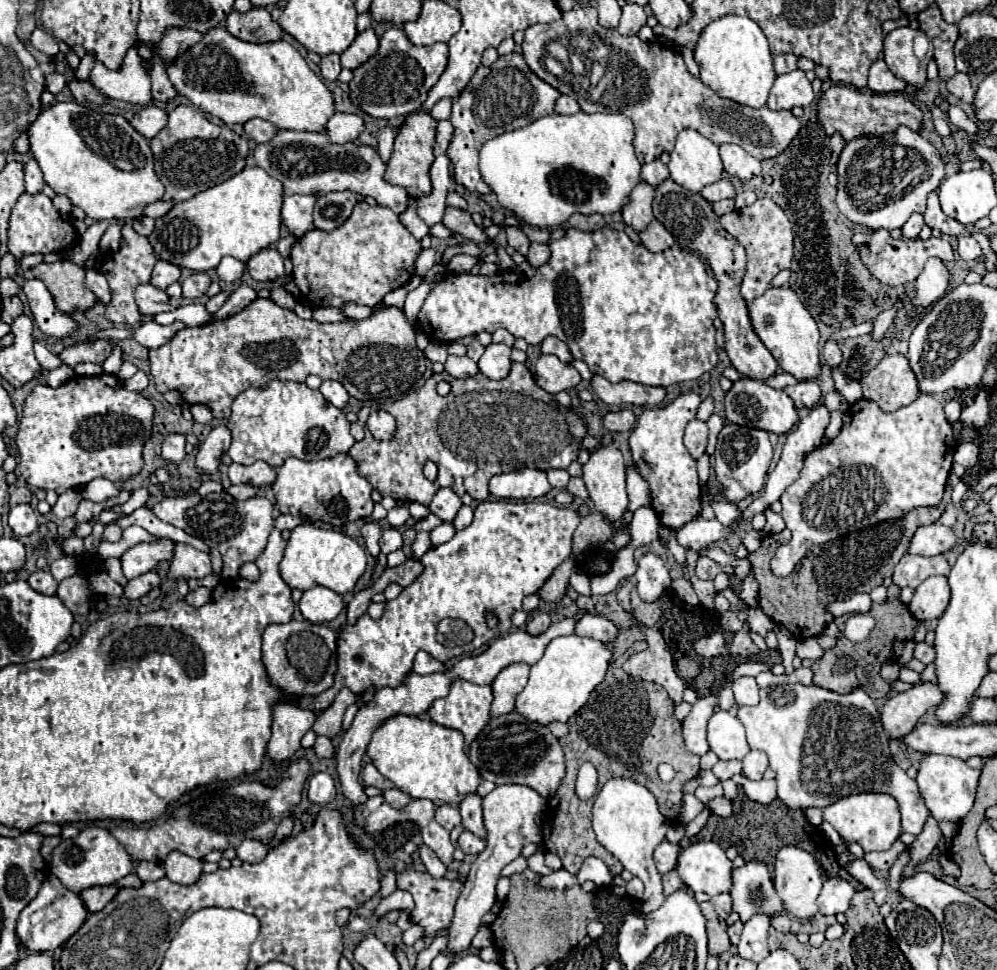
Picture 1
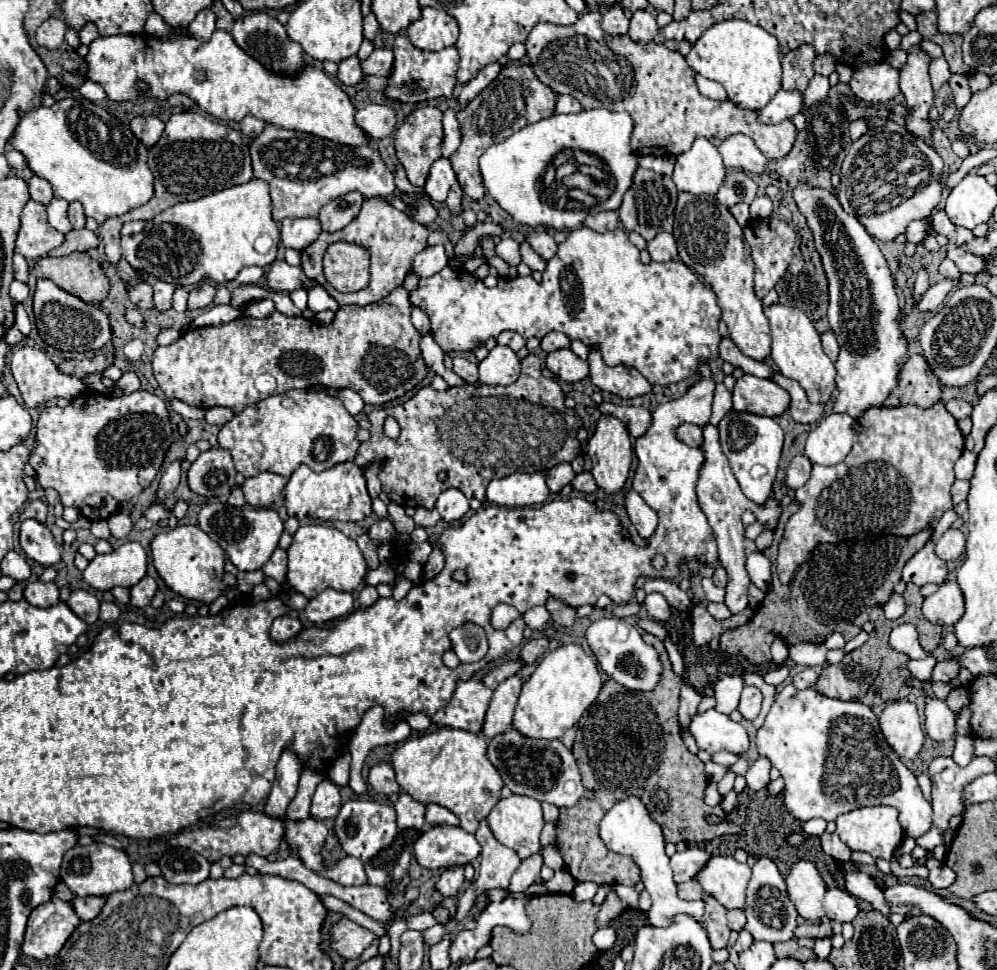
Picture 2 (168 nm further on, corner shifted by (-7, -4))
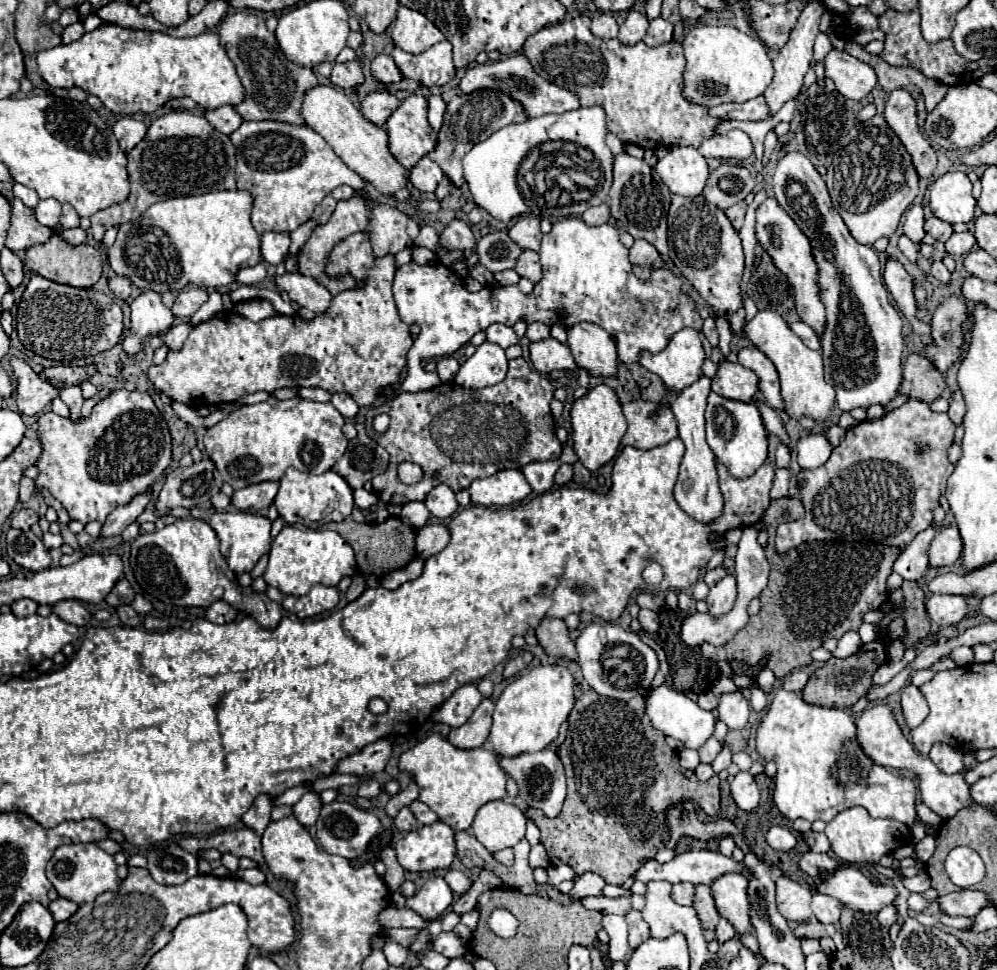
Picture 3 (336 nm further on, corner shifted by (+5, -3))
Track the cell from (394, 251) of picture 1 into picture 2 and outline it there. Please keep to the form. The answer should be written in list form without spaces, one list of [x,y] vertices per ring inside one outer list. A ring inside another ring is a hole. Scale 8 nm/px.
[[[367,198],[361,206],[361,212],[357,214],[357,218],[353,218],[353,222],[349,222],[343,230],[337,230],[333,234],[319,234],[319,238],[307,246],[301,254],[303,254],[303,270],[309,278],[313,278],[317,284],[321,284],[339,304],[359,304],[359,306],[367,306],[373,302],[379,302],[381,298],[385,298],[391,290],[395,290],[399,284],[403,284],[403,278],[407,276],[407,272],[413,266],[413,258],[427,248],[427,236],[429,236],[429,228],[415,222],[409,214],[399,212],[397,208],[393,208],[387,200],[381,198]],[[333,242],[353,242],[359,246],[369,248],[371,252],[371,282],[365,290],[353,292],[353,294],[343,294],[339,290],[335,290],[323,276],[323,256],[329,244]]]

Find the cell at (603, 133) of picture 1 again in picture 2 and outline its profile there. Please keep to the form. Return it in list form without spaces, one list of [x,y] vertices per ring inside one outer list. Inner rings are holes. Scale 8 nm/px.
[[[605,108],[583,110],[579,114],[553,114],[545,120],[535,124],[523,126],[507,140],[493,144],[485,154],[479,158],[479,170],[483,176],[483,184],[487,194],[513,216],[517,224],[525,226],[547,226],[553,230],[573,230],[579,228],[587,214],[601,212],[601,210],[617,210],[621,206],[621,198],[625,190],[629,190],[633,182],[633,170],[637,168],[637,156],[629,150],[629,138],[633,132],[633,118],[625,112],[611,112]],[[565,148],[579,148],[591,152],[609,166],[615,178],[615,190],[603,202],[597,202],[595,208],[589,210],[557,210],[545,202],[541,202],[541,176],[549,166],[551,158],[565,150]]]

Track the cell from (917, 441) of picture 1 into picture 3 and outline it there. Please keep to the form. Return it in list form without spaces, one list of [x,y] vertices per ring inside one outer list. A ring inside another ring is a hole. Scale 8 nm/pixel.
[[[917,399],[905,401],[901,407],[897,407],[893,411],[887,411],[885,417],[879,417],[877,421],[861,421],[859,425],[847,429],[845,439],[833,449],[829,461],[823,467],[803,469],[803,471],[797,473],[799,493],[801,493],[801,501],[805,505],[805,517],[799,519],[799,521],[783,521],[783,523],[779,523],[777,537],[775,537],[775,551],[777,551],[777,555],[785,555],[785,553],[789,553],[789,549],[795,549],[797,545],[807,543],[807,541],[835,539],[835,533],[837,533],[837,537],[841,537],[845,541],[863,541],[863,539],[869,539],[869,541],[879,541],[879,543],[885,543],[885,545],[905,547],[909,541],[913,541],[913,537],[919,531],[927,529],[933,523],[933,511],[939,505],[939,495],[945,491],[947,477],[953,473],[953,465],[947,459],[947,449],[949,449],[949,445],[953,445],[953,433],[955,433],[955,425],[947,417],[947,413],[935,413],[935,411],[929,409],[929,403],[923,403],[923,401],[917,401]]]

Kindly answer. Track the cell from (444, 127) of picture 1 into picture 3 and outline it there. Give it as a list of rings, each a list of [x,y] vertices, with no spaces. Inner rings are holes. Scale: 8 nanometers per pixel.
[[[439,95],[429,97],[429,125],[433,127],[435,133],[441,131],[443,125],[443,113],[445,113],[445,103]]]

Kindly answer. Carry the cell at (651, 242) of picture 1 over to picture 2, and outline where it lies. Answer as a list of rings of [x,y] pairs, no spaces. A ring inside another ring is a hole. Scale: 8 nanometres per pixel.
[[[661,232],[657,234],[649,244],[647,244],[647,252],[651,254],[653,262],[669,262],[673,258],[677,258],[677,246],[671,234]]]

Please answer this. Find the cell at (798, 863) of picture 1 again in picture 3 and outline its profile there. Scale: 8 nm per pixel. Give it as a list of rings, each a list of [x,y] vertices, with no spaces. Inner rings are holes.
[[[785,875],[777,879],[777,909],[787,921],[807,921],[813,915],[811,897],[813,895],[805,885]]]

